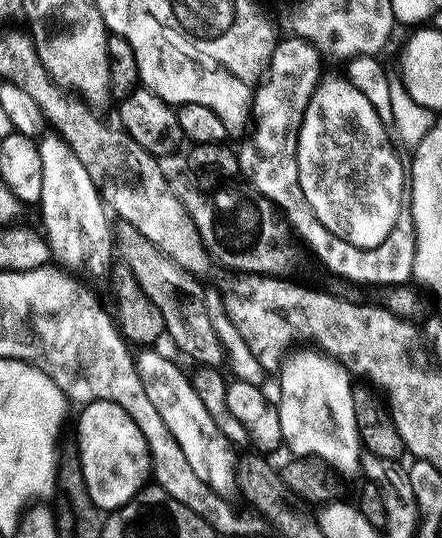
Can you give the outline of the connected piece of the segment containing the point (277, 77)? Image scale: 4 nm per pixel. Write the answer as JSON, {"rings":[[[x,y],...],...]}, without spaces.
{"rings":[[[281,39],[277,43],[262,87],[254,100],[254,120],[255,123],[256,120],[258,122],[255,151],[260,156],[265,153],[280,152],[280,150],[284,154],[296,154],[296,141],[300,137],[300,124],[304,121],[306,106],[310,106],[310,98],[322,79],[320,51],[306,40],[291,39]]]}

